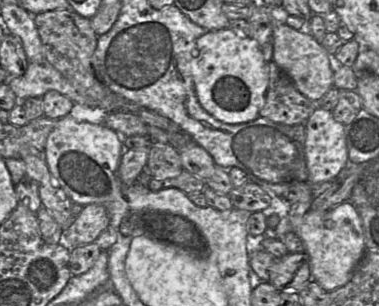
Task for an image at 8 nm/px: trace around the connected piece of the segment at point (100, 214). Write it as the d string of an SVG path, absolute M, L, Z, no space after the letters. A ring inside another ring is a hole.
M98 204L84 206L68 230L62 232L62 244L71 251L79 246L94 243L108 229L110 218L107 210Z

